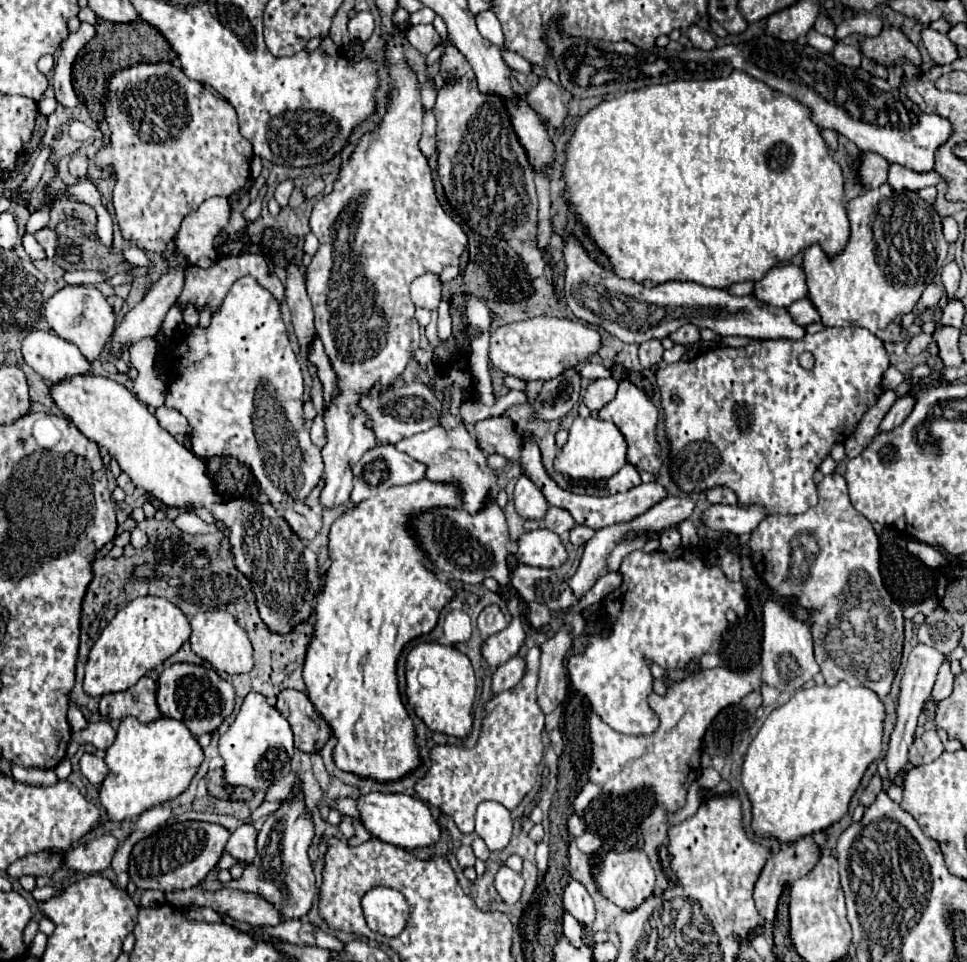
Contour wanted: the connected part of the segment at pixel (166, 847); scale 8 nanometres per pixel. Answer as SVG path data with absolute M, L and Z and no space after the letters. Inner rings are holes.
M186 821L166 825L164 829L136 843L132 849L128 869L130 881L134 881L138 889L158 889L162 893L192 889L218 865L228 839L230 831L214 823Z

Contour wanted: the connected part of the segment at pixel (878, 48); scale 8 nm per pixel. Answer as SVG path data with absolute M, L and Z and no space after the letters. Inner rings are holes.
M884 25L880 35L860 41L860 51L868 59L874 59L886 67L900 57L906 57L914 65L920 65L920 53L912 45L912 41L900 29L894 29L890 25Z

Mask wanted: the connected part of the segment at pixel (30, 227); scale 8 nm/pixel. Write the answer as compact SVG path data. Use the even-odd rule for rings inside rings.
M50 185L44 187L44 201L42 207L38 211L32 211L28 223L26 223L26 231L36 233L36 229L42 229L44 225L48 225L48 217L50 217L50 209L52 209L52 199L54 199L54 191Z

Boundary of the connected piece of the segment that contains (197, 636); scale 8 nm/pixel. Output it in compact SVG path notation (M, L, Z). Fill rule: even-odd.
M206 611L196 613L192 619L190 619L190 627L192 627L192 633L190 633L190 647L192 651L208 661L214 669L218 671L224 671L228 675L234 675L234 673L248 673L254 665L254 659L252 659L252 645L248 641L248 635L244 633L244 629L236 623L236 619L228 613L228 611Z

